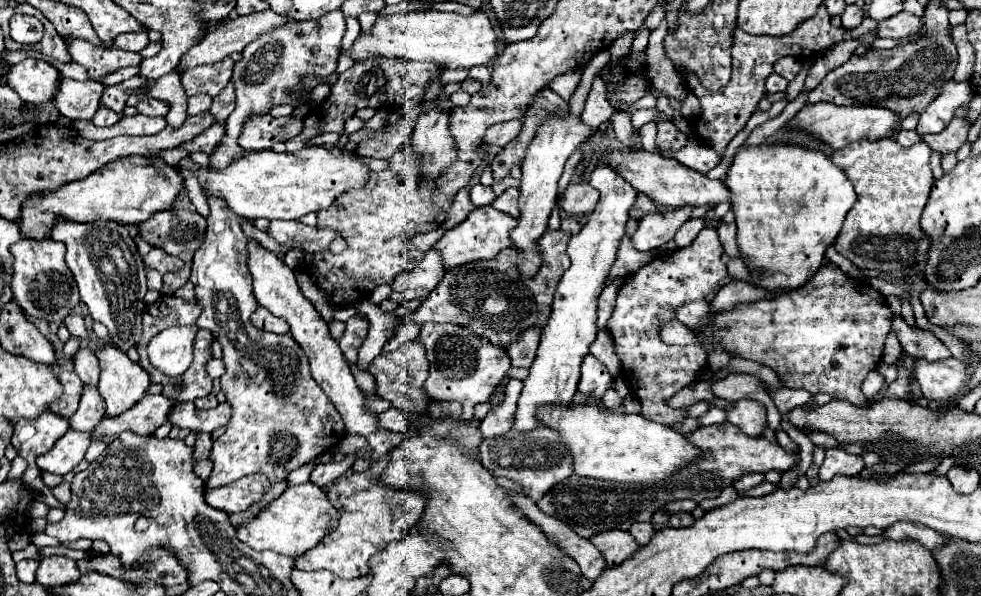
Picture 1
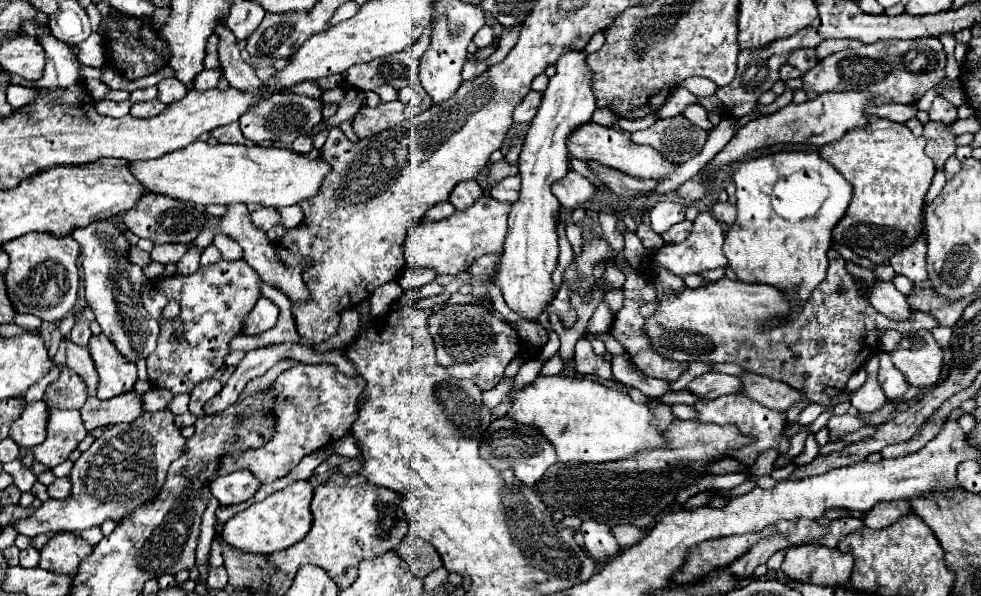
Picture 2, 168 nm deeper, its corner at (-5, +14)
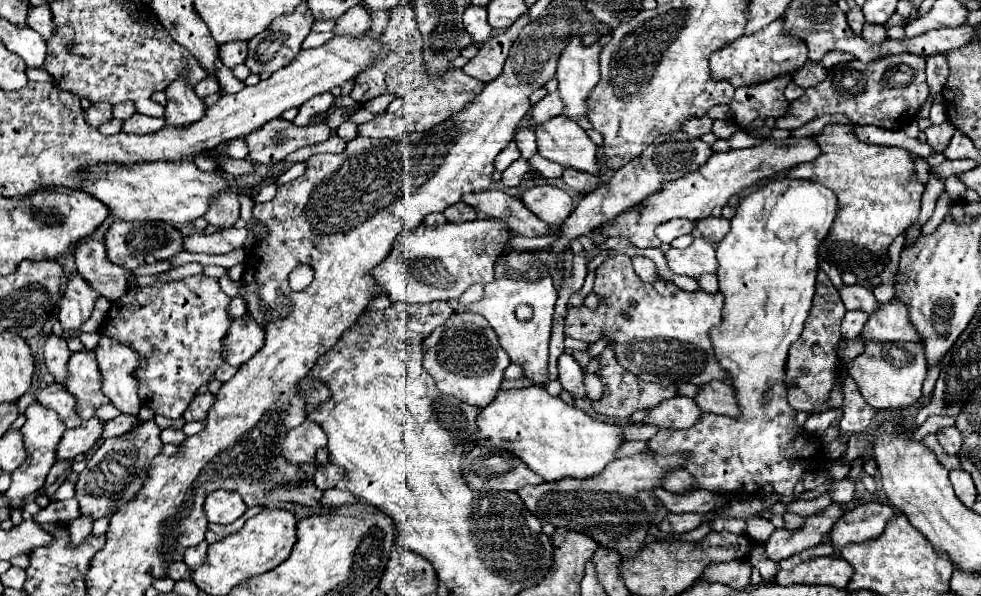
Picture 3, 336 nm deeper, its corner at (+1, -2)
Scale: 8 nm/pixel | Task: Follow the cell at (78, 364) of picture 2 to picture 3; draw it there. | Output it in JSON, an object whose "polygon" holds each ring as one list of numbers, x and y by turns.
{"polygon":[[49,334,43,346,43,362,47,370,55,376,55,380,65,380,67,378,67,360,71,352,67,348,67,342,63,336]]}

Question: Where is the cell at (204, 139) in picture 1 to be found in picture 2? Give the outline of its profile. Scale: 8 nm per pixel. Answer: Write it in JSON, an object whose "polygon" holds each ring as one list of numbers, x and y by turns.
{"polygon":[[227,124,225,128,215,128,213,132,211,132,211,136,213,138,217,138,219,142,227,142,227,144,253,144,253,142,249,142,243,134,241,134,241,128,239,128,239,124]]}

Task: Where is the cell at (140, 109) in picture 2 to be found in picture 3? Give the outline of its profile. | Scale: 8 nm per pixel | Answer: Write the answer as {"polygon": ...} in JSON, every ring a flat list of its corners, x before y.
{"polygon":[[135,114,129,120,123,122,123,132,129,134,153,134,159,132,165,126,163,118,153,118,153,116,143,116,143,114]]}

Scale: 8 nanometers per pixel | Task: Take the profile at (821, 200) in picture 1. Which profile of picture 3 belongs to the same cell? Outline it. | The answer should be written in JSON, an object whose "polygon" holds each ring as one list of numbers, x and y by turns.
{"polygon":[[789,178,773,180,759,186,739,202,729,234,717,244,717,278,725,304,721,324,711,330,711,344,721,368,733,376,729,384,735,390,741,416,727,418,719,414,703,414,699,422,687,430,659,430,649,440,649,448,661,456,685,454,683,468,695,478,693,490,703,488,715,494,739,494,739,488,743,488,746,494,755,495,759,488,771,484,773,492,793,494,795,484,805,478,811,442,797,440,803,426,795,422,797,412,787,402,785,364,789,346,801,336,803,322,809,316,815,294,817,246,823,242,823,236,827,236,835,220,835,212,837,196,823,184]]}

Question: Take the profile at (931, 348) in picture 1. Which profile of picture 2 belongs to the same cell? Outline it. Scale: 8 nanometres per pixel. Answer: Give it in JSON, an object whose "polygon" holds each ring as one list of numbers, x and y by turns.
{"polygon":[[879,282,869,288,869,302,891,320,911,320,913,310,907,304,907,296,901,294,893,282]]}

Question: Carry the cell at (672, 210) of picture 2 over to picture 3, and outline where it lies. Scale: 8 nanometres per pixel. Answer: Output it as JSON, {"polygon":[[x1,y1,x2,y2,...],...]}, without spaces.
{"polygon":[[669,220,665,224,661,224,655,232,657,232,657,238,661,242,667,242,671,244,675,238,683,236,683,234,691,234,693,232,693,222,691,220]]}

